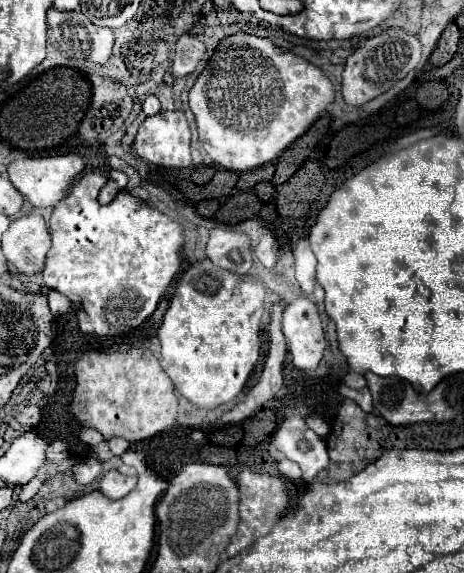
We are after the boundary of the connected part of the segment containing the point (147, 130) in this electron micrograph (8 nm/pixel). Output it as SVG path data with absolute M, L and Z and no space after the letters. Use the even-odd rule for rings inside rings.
M161 111L143 121L143 125L139 127L139 133L135 137L133 149L139 157L143 157L155 165L181 169L181 167L191 167L189 141L191 141L191 131L189 131L185 113L183 111Z

